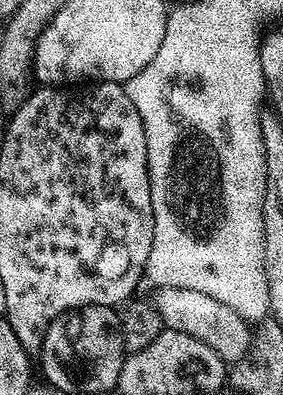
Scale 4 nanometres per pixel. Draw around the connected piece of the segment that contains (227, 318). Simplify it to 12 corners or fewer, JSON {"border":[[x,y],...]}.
{"border":[[158,287],[164,327],[224,363],[251,347],[252,327],[193,288]]}

